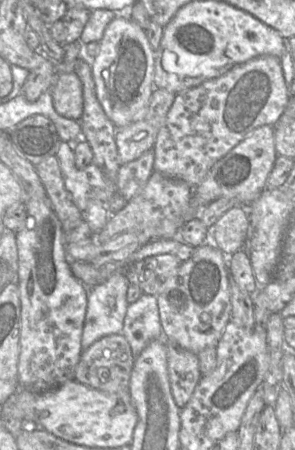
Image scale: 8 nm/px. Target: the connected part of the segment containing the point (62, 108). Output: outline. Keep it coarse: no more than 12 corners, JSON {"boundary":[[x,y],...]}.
{"boundary":[[57,73],[51,94],[58,114],[80,121],[83,86]]}

